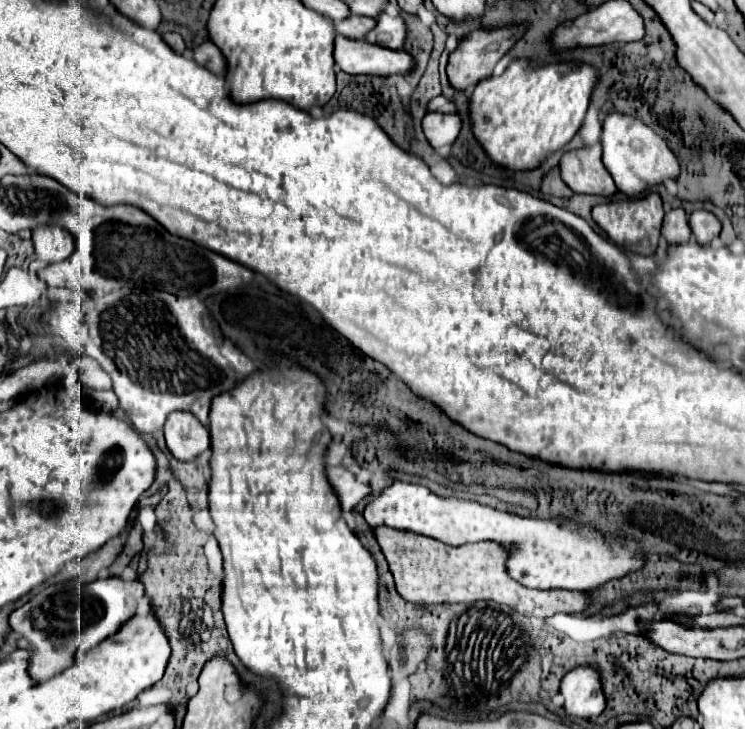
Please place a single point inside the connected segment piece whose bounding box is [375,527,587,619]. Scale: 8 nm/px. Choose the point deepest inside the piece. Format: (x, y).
(428, 572)

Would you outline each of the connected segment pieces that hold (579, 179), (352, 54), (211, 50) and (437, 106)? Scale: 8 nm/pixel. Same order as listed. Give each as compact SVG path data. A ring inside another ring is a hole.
M601 145L565 153L561 159L561 177L575 193L609 197L617 191L601 161Z
M335 35L333 49L335 63L351 75L399 75L407 73L413 67L413 57L405 51L391 51L379 45L371 45L367 41L347 39L343 35Z
M205 41L197 47L193 47L193 59L195 59L197 65L203 65L211 73L225 75L225 71L223 71L225 69L225 59L223 59L221 51L211 41Z
M439 95L439 97L433 97L433 99L429 101L427 111L437 111L437 113L455 113L455 105L453 105L449 99L445 99L443 95Z

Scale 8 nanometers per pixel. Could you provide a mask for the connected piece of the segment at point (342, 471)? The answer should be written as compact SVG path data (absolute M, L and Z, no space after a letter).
M327 467L327 477L341 501L343 511L351 511L359 501L371 495L371 487L357 481L357 477L345 467Z

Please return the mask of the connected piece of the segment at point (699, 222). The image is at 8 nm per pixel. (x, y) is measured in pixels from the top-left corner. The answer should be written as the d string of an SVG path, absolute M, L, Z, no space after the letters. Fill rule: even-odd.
M703 209L691 213L689 227L691 227L695 239L699 241L699 245L711 245L719 237L719 233L721 233L719 219L713 213L703 211Z

